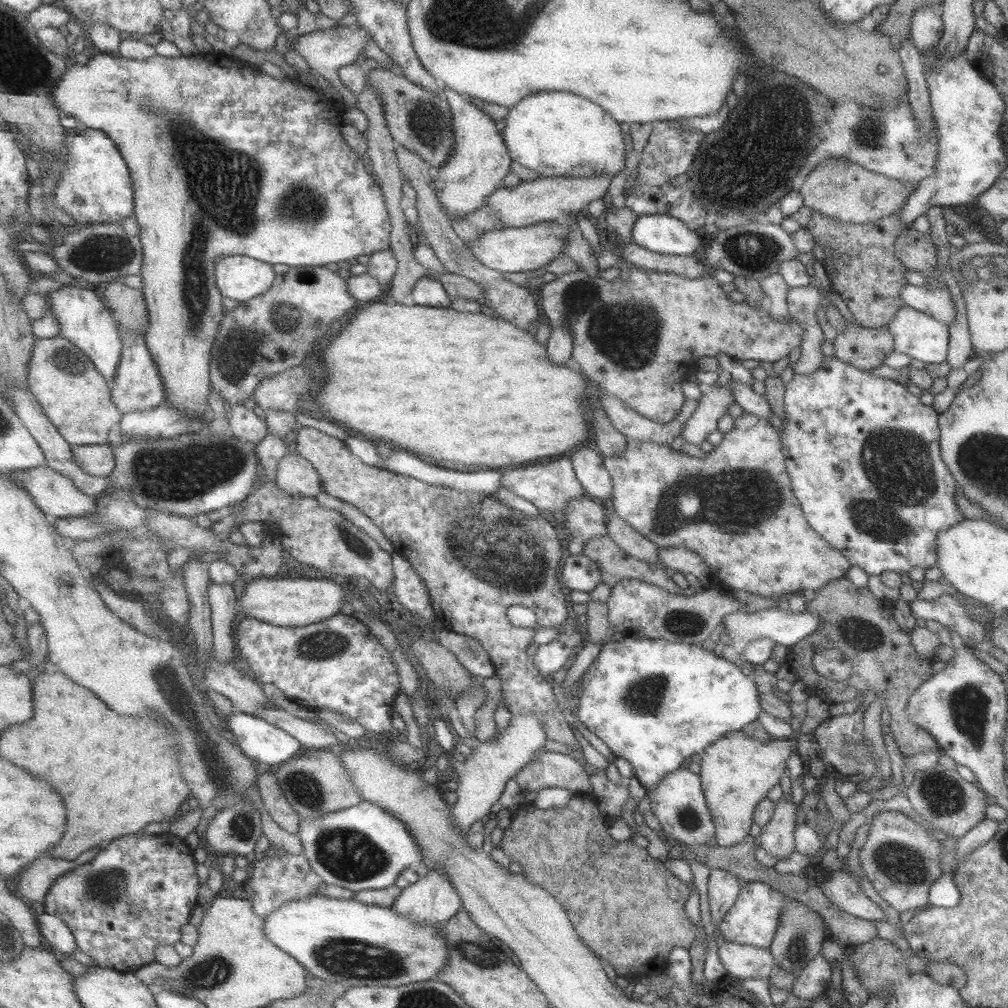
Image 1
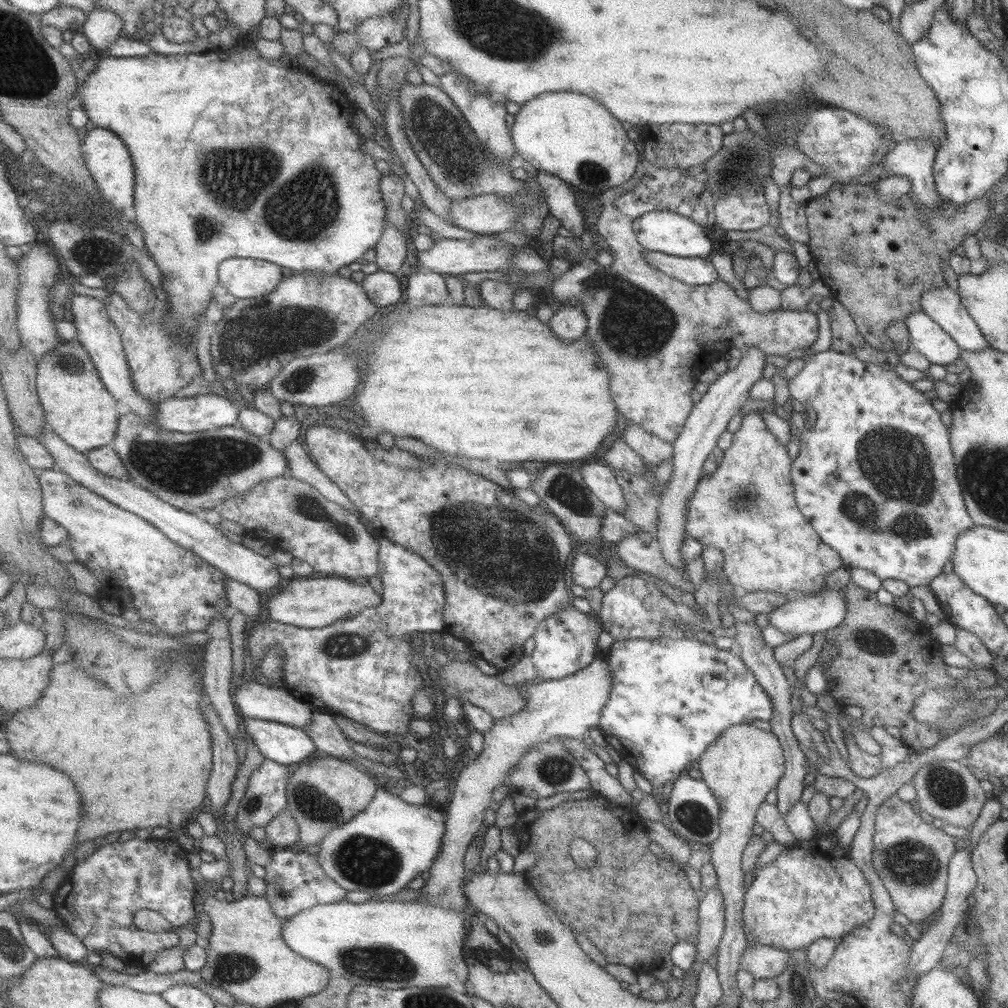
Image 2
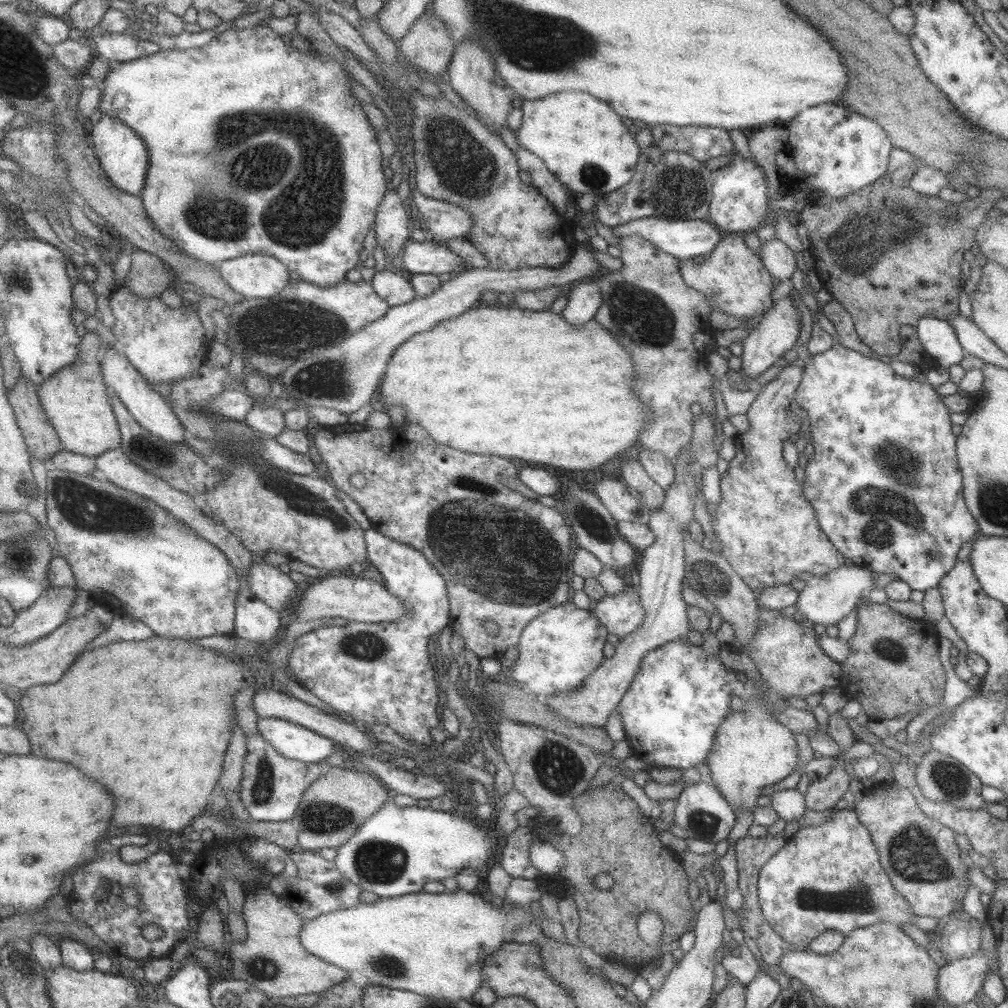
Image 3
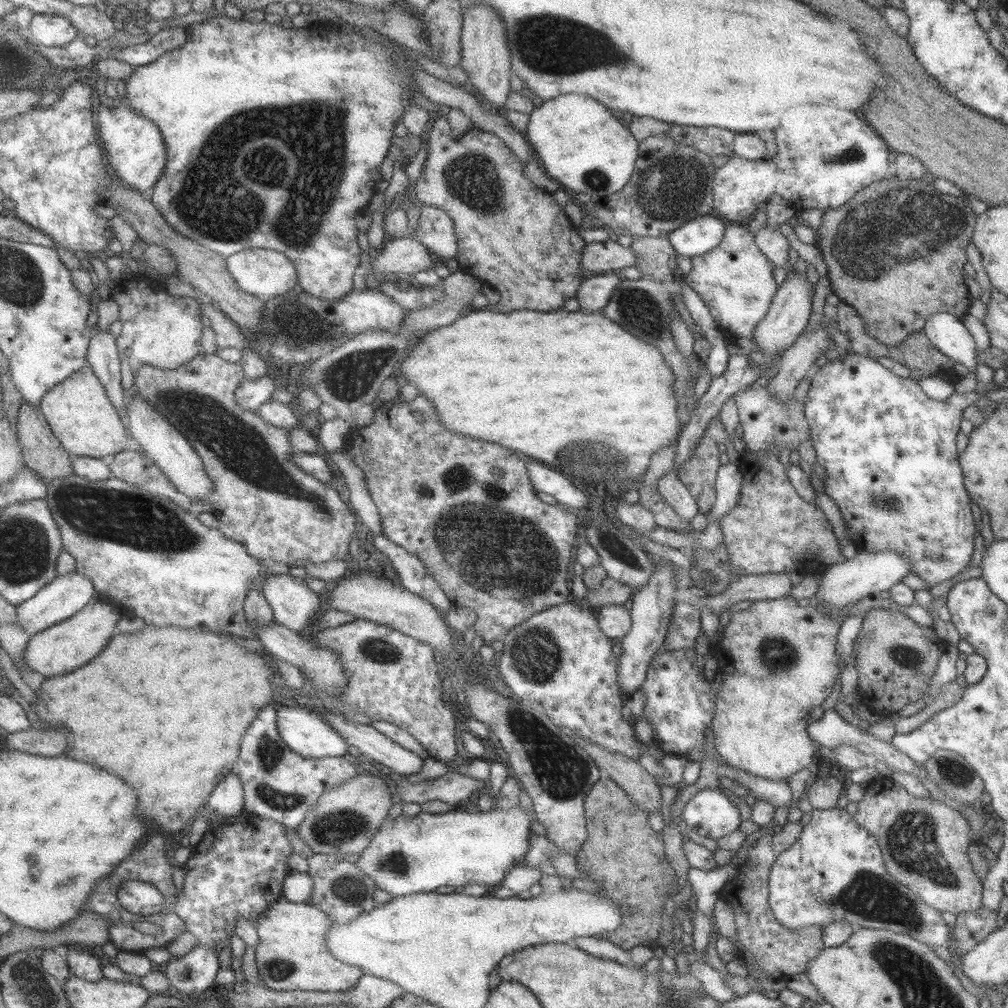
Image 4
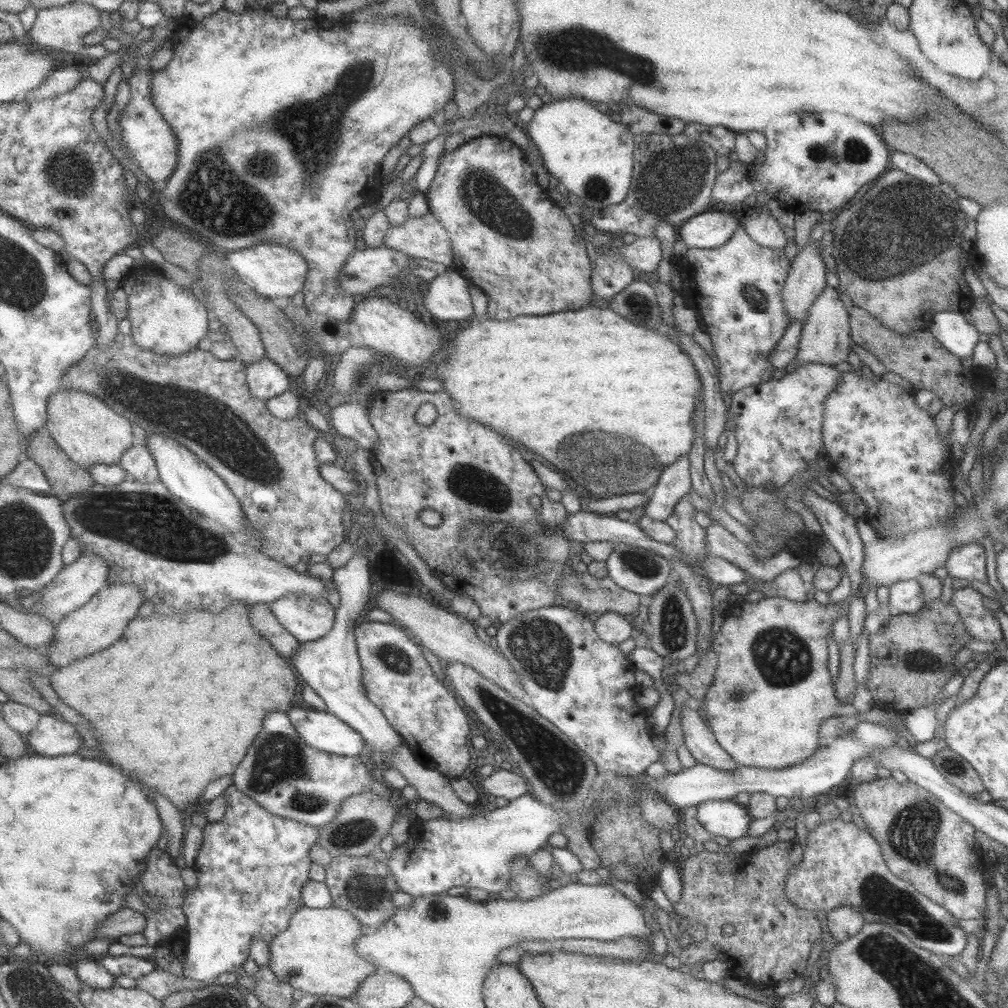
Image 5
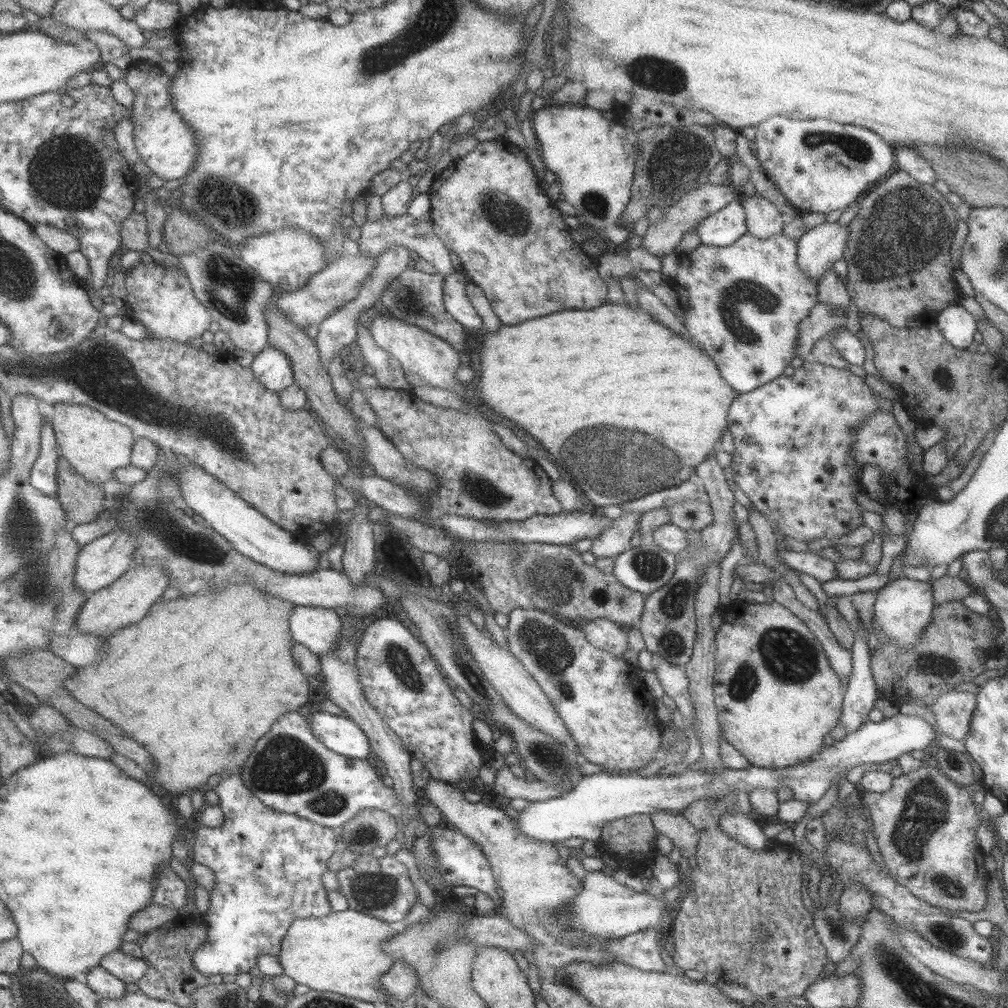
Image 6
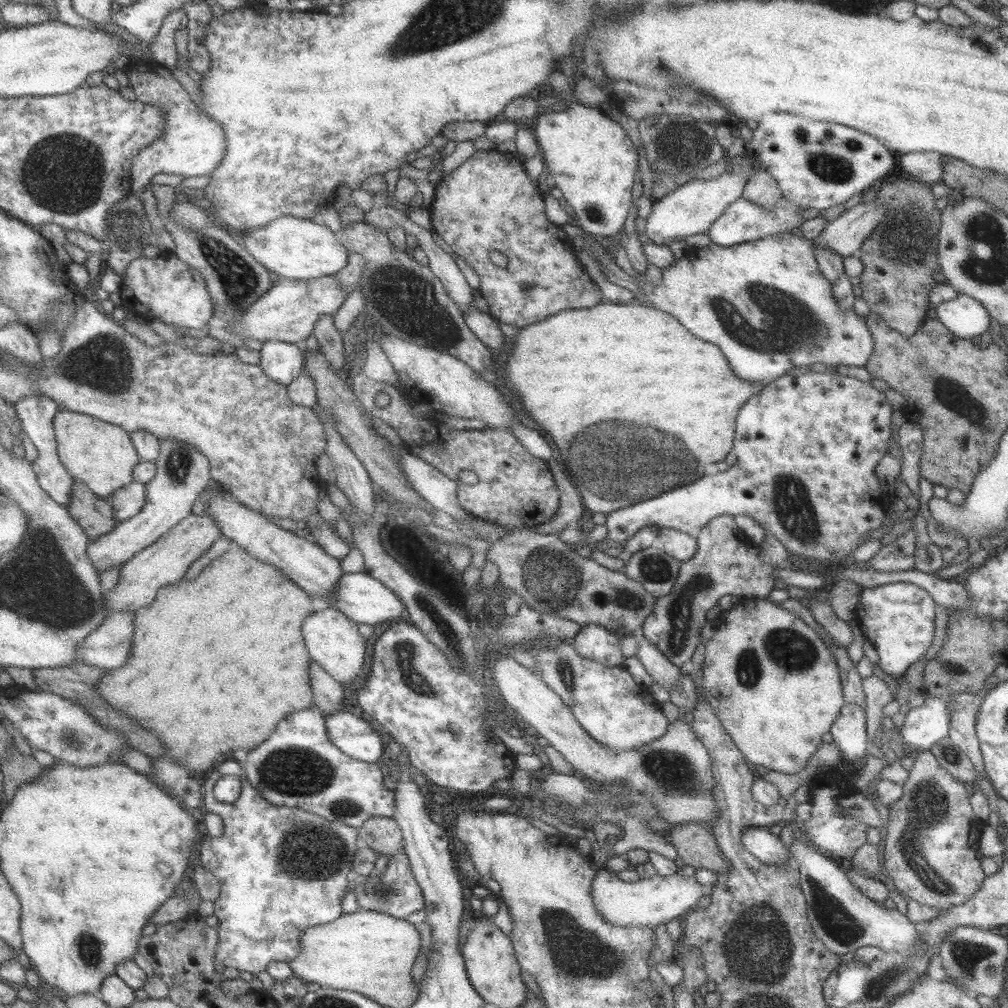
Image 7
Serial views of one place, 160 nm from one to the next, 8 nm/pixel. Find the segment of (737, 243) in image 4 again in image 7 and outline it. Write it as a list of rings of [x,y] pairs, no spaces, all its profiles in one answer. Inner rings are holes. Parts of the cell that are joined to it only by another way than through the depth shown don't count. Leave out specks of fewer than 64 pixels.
[[[780,232],[774,235],[767,235],[758,238],[757,240],[732,244],[728,247],[719,246],[713,242],[701,246],[701,248],[690,247],[683,251],[682,257],[673,261],[669,266],[661,269],[661,281],[656,286],[646,285],[643,280],[643,274],[637,274],[638,279],[631,278],[631,284],[637,284],[642,289],[644,294],[645,304],[651,305],[653,308],[661,312],[666,312],[677,319],[677,322],[691,334],[695,334],[697,338],[715,344],[725,357],[730,371],[745,382],[761,382],[769,384],[773,379],[785,375],[785,372],[792,367],[807,367],[809,364],[823,364],[825,367],[838,365],[839,363],[845,366],[855,365],[864,367],[869,355],[873,350],[873,339],[865,326],[864,319],[859,319],[850,308],[840,308],[832,297],[832,285],[821,275],[818,270],[818,264],[814,257],[812,241],[802,236],[796,236],[793,233]]]

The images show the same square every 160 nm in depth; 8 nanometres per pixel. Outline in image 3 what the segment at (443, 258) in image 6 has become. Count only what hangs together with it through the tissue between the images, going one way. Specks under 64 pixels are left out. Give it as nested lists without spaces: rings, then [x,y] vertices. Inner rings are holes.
[[[417,189],[412,193],[410,200],[413,200],[417,211],[423,215],[431,239],[437,242],[445,243],[447,238],[467,237],[475,227],[473,214],[469,214],[467,208],[429,198]]]

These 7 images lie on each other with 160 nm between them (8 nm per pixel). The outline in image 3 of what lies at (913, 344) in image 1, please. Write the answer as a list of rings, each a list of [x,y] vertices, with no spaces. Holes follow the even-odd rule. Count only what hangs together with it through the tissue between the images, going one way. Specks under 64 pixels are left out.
[[[924,316],[914,327],[923,350],[938,366],[948,368],[960,360],[967,360],[946,318]]]

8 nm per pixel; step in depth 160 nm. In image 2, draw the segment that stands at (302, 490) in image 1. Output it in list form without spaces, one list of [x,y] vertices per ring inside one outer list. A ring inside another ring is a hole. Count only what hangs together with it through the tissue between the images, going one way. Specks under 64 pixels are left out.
[[[295,441],[284,450],[284,453],[288,458],[288,468],[290,468],[288,476],[308,482],[329,500],[344,506],[357,516],[363,516],[355,503],[342,491],[342,488],[321,470],[310,452],[303,448],[303,444]]]

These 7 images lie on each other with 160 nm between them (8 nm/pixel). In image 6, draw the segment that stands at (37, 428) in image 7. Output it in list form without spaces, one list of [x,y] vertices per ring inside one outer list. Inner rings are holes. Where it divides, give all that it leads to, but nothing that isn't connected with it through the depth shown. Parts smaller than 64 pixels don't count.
[[[46,417],[43,428],[42,451],[32,468],[30,481],[35,488],[38,488],[53,500],[57,500],[57,469],[61,452],[58,448],[58,438],[54,431],[52,418]]]

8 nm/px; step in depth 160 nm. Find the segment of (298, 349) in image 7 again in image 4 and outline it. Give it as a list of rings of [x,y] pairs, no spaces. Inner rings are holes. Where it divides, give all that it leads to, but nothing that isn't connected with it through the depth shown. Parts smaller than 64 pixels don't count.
[[[269,375],[259,380],[245,379],[236,390],[236,402],[245,410],[258,411],[263,404],[271,400],[273,392],[277,390],[277,384]]]

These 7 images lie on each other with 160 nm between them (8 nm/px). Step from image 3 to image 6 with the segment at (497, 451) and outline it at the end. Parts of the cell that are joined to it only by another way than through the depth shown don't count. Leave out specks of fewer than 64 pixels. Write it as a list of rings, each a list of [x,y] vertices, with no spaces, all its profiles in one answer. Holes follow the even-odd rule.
[[[603,303],[600,307],[590,309],[565,309],[553,315],[536,319],[527,319],[516,325],[503,325],[495,332],[487,332],[482,336],[482,345],[478,352],[480,370],[478,382],[473,386],[476,400],[483,406],[494,410],[499,416],[517,422],[525,432],[535,436],[551,456],[557,458],[557,472],[565,484],[583,484],[581,489],[574,486],[579,495],[580,508],[586,512],[595,512],[609,504],[620,505],[621,502],[633,500],[635,497],[655,492],[664,488],[677,486],[687,481],[692,474],[691,467],[699,464],[709,453],[713,453],[713,443],[727,425],[727,409],[737,393],[719,376],[714,362],[699,350],[693,342],[683,340],[681,336],[669,332],[665,326],[655,322],[647,313],[638,308],[627,308],[625,304]]]

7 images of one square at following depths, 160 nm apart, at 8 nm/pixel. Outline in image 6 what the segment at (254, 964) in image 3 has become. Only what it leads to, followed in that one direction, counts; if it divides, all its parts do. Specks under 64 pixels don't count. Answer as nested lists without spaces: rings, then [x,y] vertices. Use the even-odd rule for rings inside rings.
[[[352,909],[341,912],[333,911],[327,916],[295,919],[288,934],[285,935],[278,957],[284,972],[294,978],[298,984],[304,984],[313,990],[336,992],[382,1006],[389,1002],[392,996],[382,987],[381,977],[397,962],[384,951],[382,944],[397,933],[399,932],[393,933],[390,922],[360,911]]]

